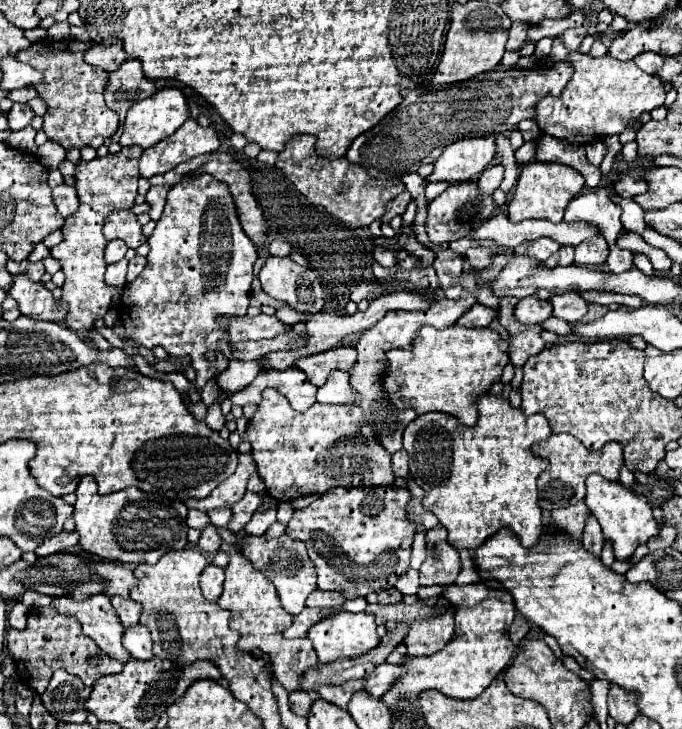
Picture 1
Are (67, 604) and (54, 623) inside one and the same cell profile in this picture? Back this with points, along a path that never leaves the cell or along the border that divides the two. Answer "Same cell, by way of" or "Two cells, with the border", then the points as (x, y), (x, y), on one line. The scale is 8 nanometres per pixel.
Two cells, with the border (52, 604), (56, 608), (57, 613), (65, 617), (75, 618), (80, 623), (83, 633), (89, 636), (103, 650)

